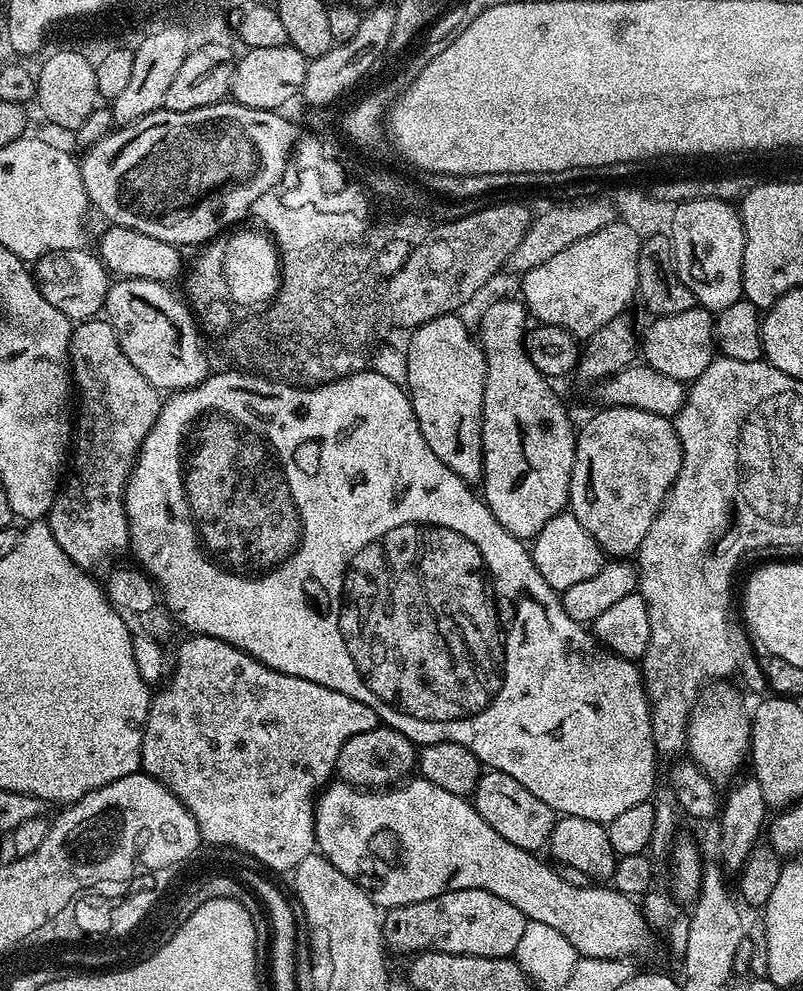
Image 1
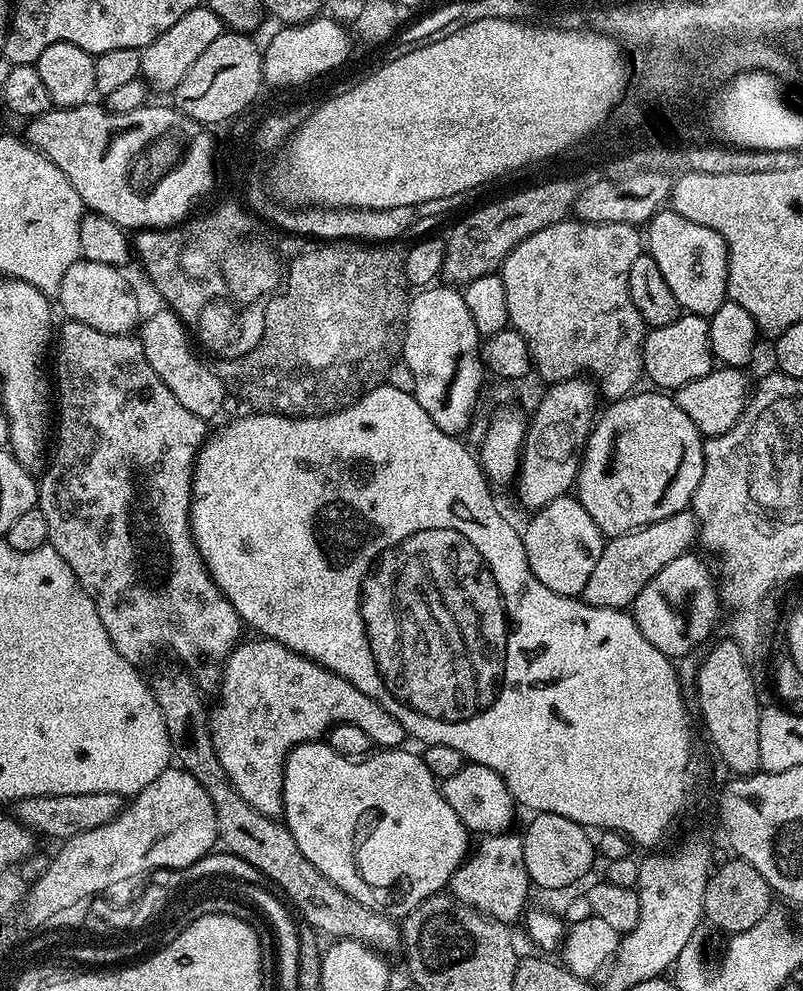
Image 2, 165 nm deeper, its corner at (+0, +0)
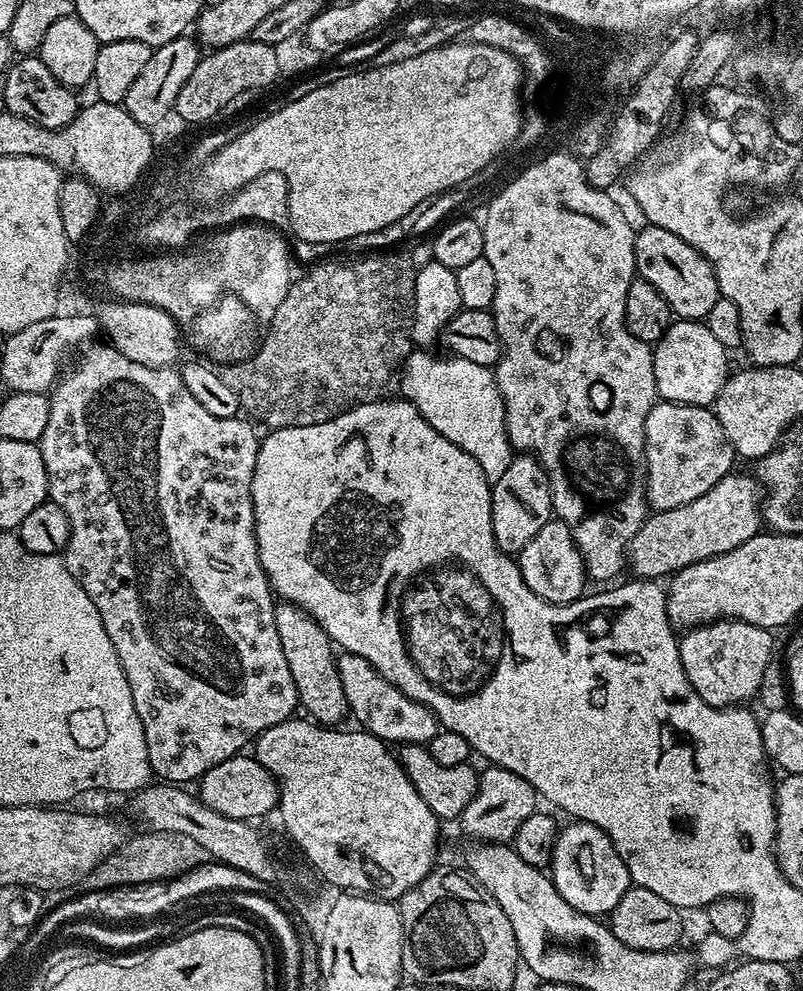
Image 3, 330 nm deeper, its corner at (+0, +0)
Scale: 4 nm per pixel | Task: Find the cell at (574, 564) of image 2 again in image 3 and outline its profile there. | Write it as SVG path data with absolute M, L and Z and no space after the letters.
M555 518L548 520L546 526L542 526L542 530L538 530L538 534L530 538L530 542L526 542L526 546L518 554L518 563L526 586L530 586L530 590L534 590L534 594L538 594L538 598L546 602L574 602L585 595L587 588L584 587L589 587L590 584L584 559L574 542L571 528Z

